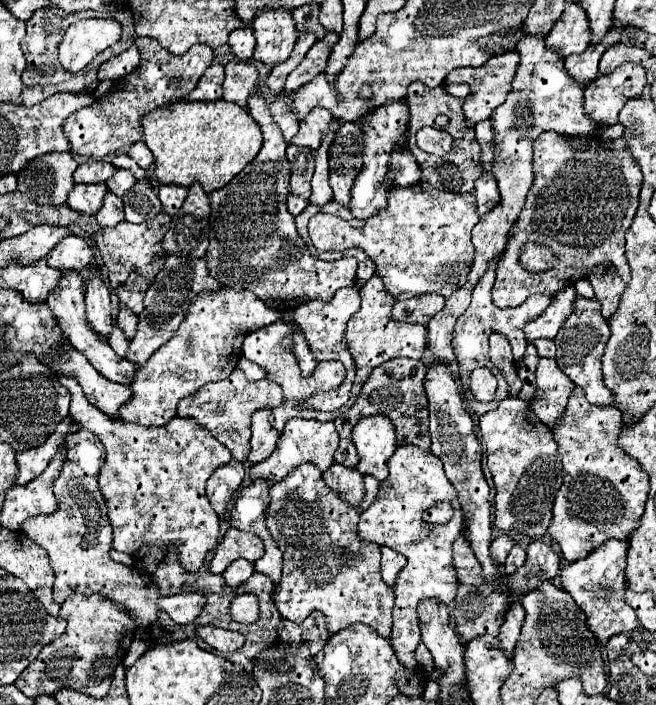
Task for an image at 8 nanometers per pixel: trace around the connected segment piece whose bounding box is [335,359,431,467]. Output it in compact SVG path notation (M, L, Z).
M391 359L391 361L383 363L381 367L377 367L369 375L369 379L363 385L359 399L353 403L353 407L335 419L335 429L339 431L339 437L341 437L339 447L335 451L335 463L341 463L345 467L355 467L359 463L357 449L351 441L351 429L355 427L355 423L359 419L371 417L371 415L389 417L393 421L393 425L397 425L397 429L407 429L409 445L429 449L431 439L429 439L429 421L427 421L427 395L423 389L425 373L427 373L425 363L415 361L415 359Z

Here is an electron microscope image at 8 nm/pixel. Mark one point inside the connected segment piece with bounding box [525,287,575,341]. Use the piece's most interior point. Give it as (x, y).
(547, 324)

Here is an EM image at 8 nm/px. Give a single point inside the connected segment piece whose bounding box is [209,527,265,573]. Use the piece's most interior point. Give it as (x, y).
(235, 544)

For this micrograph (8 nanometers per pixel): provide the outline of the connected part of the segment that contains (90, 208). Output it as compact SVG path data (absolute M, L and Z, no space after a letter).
M77 183L73 187L73 191L69 193L67 205L73 211L95 215L99 211L99 207L103 205L105 195L107 195L107 187L105 185L79 185Z

